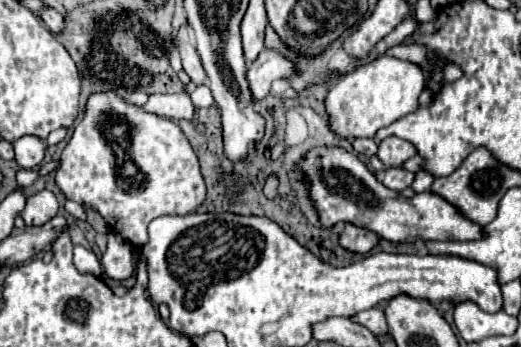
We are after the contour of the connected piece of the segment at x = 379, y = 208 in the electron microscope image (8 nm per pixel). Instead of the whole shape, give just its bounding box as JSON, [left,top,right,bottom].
[300,148,486,242]

